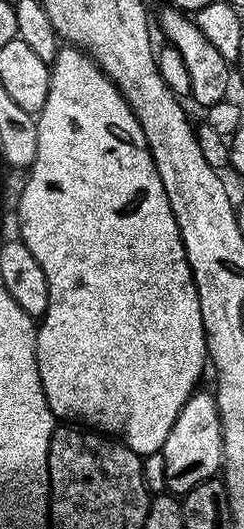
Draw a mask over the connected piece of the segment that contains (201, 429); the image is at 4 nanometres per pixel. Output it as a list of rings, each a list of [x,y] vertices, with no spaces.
[[[196,390],[185,402],[169,438],[161,449],[165,458],[166,491],[182,498],[193,486],[212,479],[220,471],[223,462],[223,431],[219,425],[219,411],[210,391]]]

